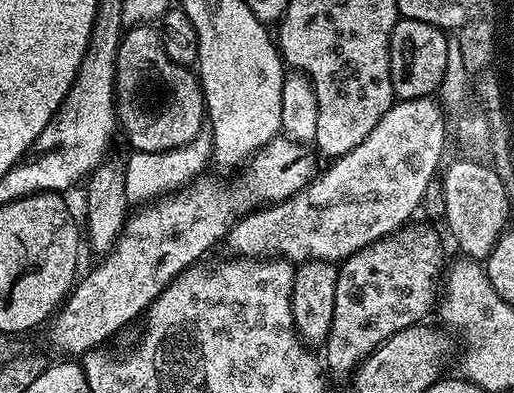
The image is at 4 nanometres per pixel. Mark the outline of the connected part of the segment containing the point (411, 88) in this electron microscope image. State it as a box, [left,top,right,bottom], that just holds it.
[390,17,449,101]

